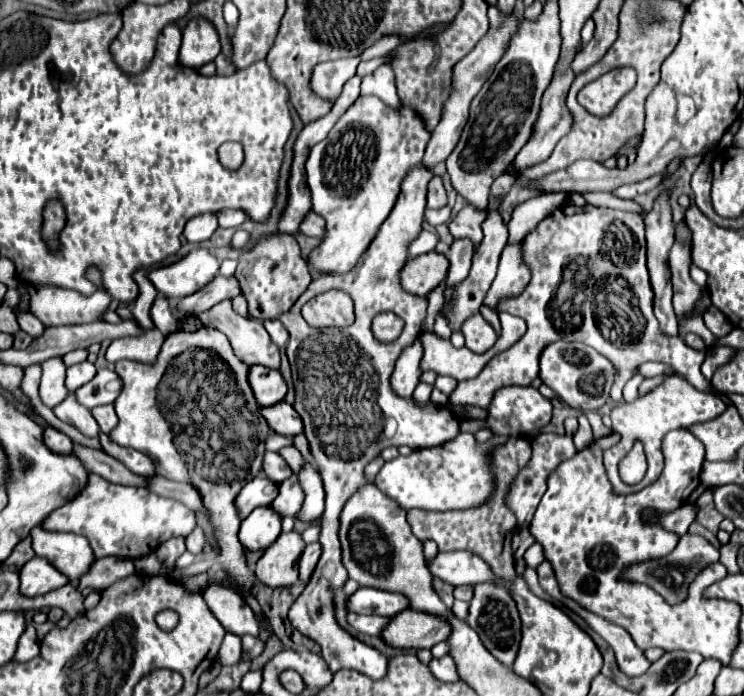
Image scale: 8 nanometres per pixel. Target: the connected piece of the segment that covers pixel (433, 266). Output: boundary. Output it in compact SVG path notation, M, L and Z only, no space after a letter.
M436 251L408 259L400 275L402 287L408 293L428 295L434 287L438 287L446 279L448 267L450 267L450 261Z

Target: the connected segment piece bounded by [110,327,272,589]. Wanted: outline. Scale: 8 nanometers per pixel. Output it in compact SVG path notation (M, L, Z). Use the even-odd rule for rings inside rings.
M202 327L196 331L174 331L164 339L164 345L156 357L156 361L140 363L140 361L128 361L122 359L116 363L116 373L122 379L122 393L114 401L116 413L118 413L118 427L110 433L110 441L122 447L132 447L144 455L148 455L158 469L158 475L172 479L172 481L184 481L192 483L202 499L204 507L210 513L210 521L214 525L216 535L216 547L218 557L194 563L184 569L184 575L204 573L214 563L220 563L228 575L230 581L242 585L244 589L252 589L254 573L248 569L244 559L242 543L238 541L238 529L240 529L240 513L236 507L236 495L240 493L240 487L244 487L250 479L254 479L262 471L262 459L264 459L264 441L272 433L266 419L260 415L260 405L254 399L254 393L248 383L248 365L242 363L228 343L228 337L212 327ZM180 449L184 455L190 455L190 459L180 459ZM232 453L246 453L246 459L228 459Z

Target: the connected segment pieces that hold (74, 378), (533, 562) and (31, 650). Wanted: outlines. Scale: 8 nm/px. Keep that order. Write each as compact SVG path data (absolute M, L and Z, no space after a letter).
M84 361L84 363L78 363L78 365L68 367L68 373L66 373L66 387L68 387L68 391L80 389L94 375L96 375L96 367L90 361Z
M534 543L526 553L524 553L524 561L528 567L538 567L542 561L544 561L544 551L540 547L540 543Z
M28 623L24 637L18 643L18 651L14 655L14 661L26 663L26 661L34 659L38 655L38 651L40 651L40 643L38 643L38 637L36 637L36 629L34 629L34 625Z

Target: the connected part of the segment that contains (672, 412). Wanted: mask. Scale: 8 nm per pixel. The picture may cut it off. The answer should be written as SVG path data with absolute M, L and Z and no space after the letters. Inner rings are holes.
M674 375L674 377L668 377L664 379L662 385L658 385L656 389L652 389L648 395L632 401L632 403L620 403L612 409L610 417L612 417L612 431L620 433L622 439L620 443L616 443L614 447L610 447L606 453L604 453L604 465L606 465L606 471L608 471L608 477L614 485L614 491L616 493L636 493L640 489L644 489L648 483L654 483L660 476L660 473L664 467L664 458L661 451L662 437L676 429L676 427L684 427L688 429L690 425L694 425L698 422L714 419L722 411L726 409L726 403L716 397L716 395L710 395L706 391L698 391L696 387L692 387L682 375ZM640 441L644 445L644 453L646 461L648 461L648 469L646 469L646 475L640 483L636 485L626 485L620 475L618 475L618 463L620 459L632 449L632 445Z

